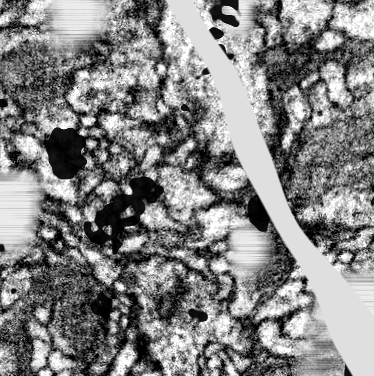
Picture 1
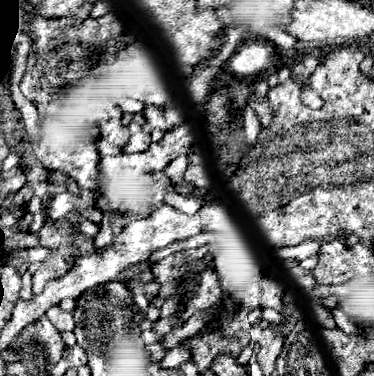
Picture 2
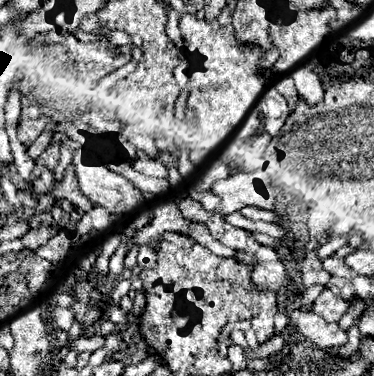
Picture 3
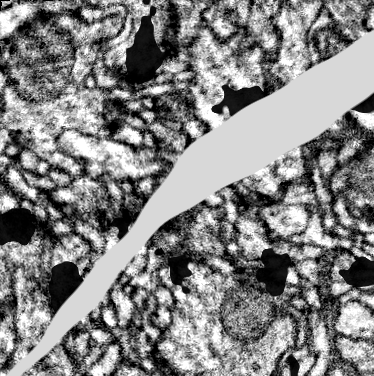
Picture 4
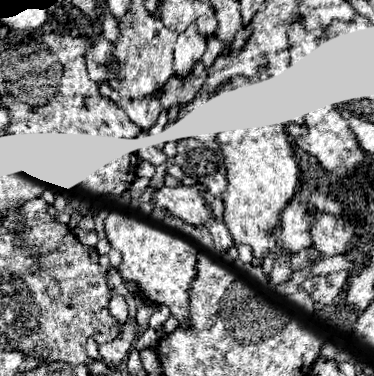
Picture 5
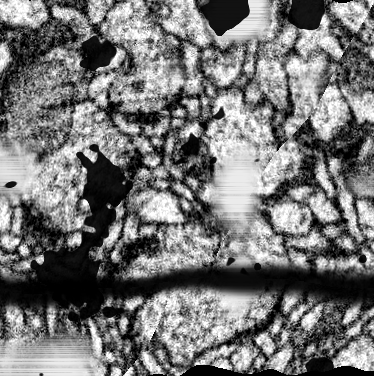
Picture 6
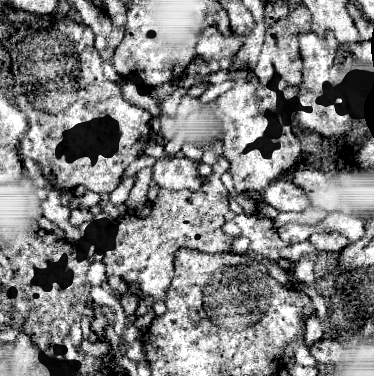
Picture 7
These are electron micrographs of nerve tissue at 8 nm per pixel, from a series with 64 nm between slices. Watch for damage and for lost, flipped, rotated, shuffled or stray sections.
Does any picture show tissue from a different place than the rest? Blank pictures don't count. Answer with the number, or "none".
none

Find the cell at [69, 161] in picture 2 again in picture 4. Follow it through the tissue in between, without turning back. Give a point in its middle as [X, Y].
[118, 160]

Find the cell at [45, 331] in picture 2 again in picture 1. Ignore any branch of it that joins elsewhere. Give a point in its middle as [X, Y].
[57, 362]

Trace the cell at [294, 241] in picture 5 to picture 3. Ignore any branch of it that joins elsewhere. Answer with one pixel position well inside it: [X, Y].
[244, 189]

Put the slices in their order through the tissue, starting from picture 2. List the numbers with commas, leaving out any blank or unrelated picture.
2, 1, 3, 4, 6, 7, 5

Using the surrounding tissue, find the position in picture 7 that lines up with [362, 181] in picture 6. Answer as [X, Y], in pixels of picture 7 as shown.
[351, 163]

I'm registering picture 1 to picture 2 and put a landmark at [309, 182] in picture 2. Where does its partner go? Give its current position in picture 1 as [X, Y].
[338, 180]

